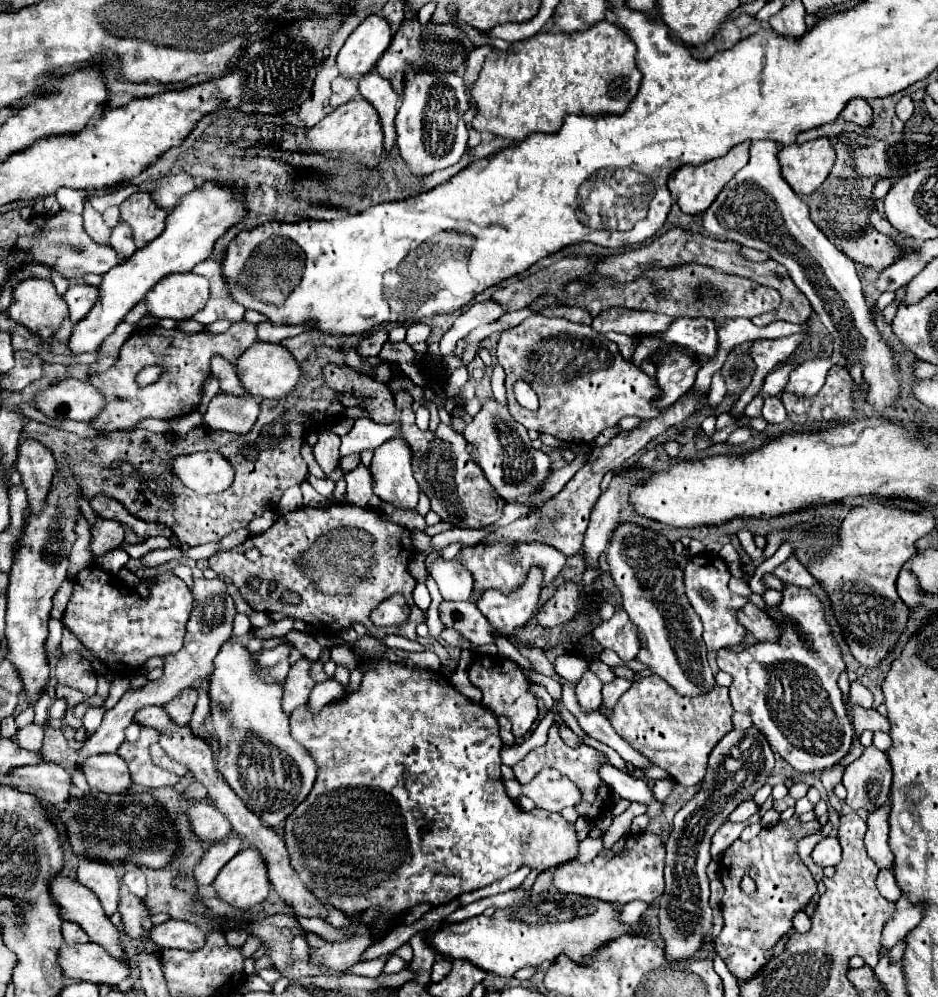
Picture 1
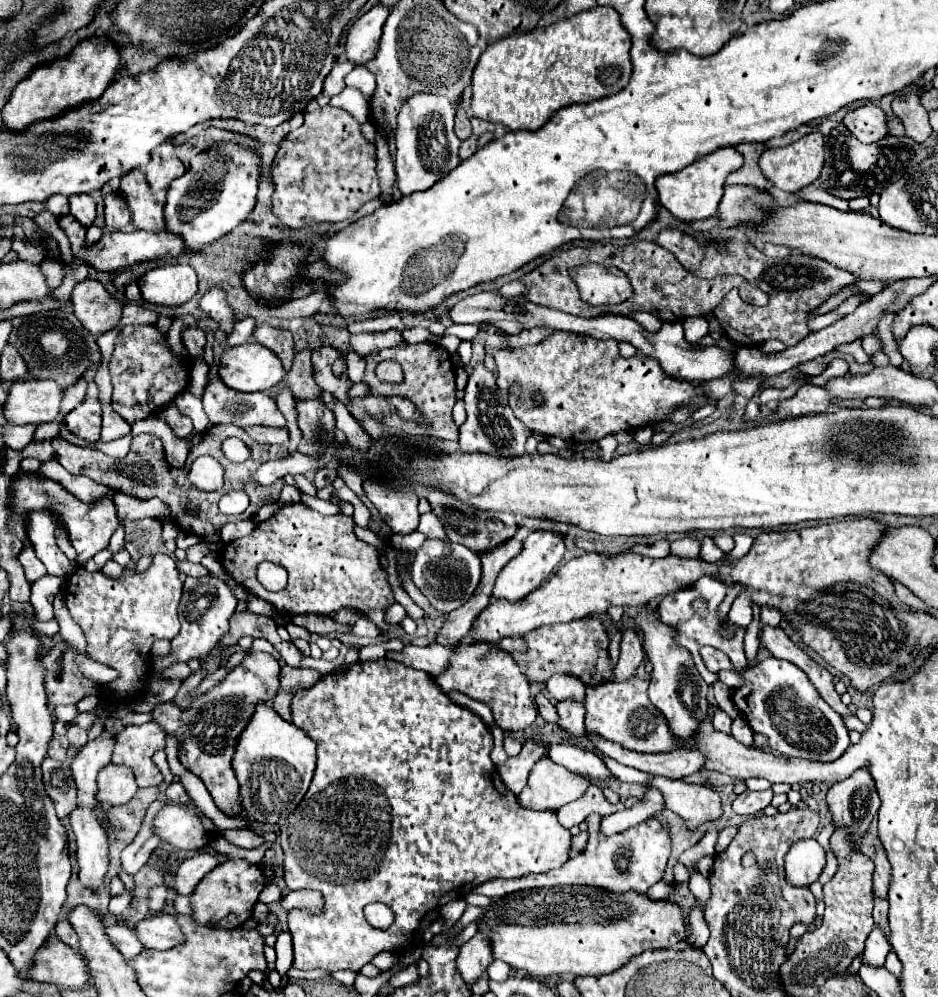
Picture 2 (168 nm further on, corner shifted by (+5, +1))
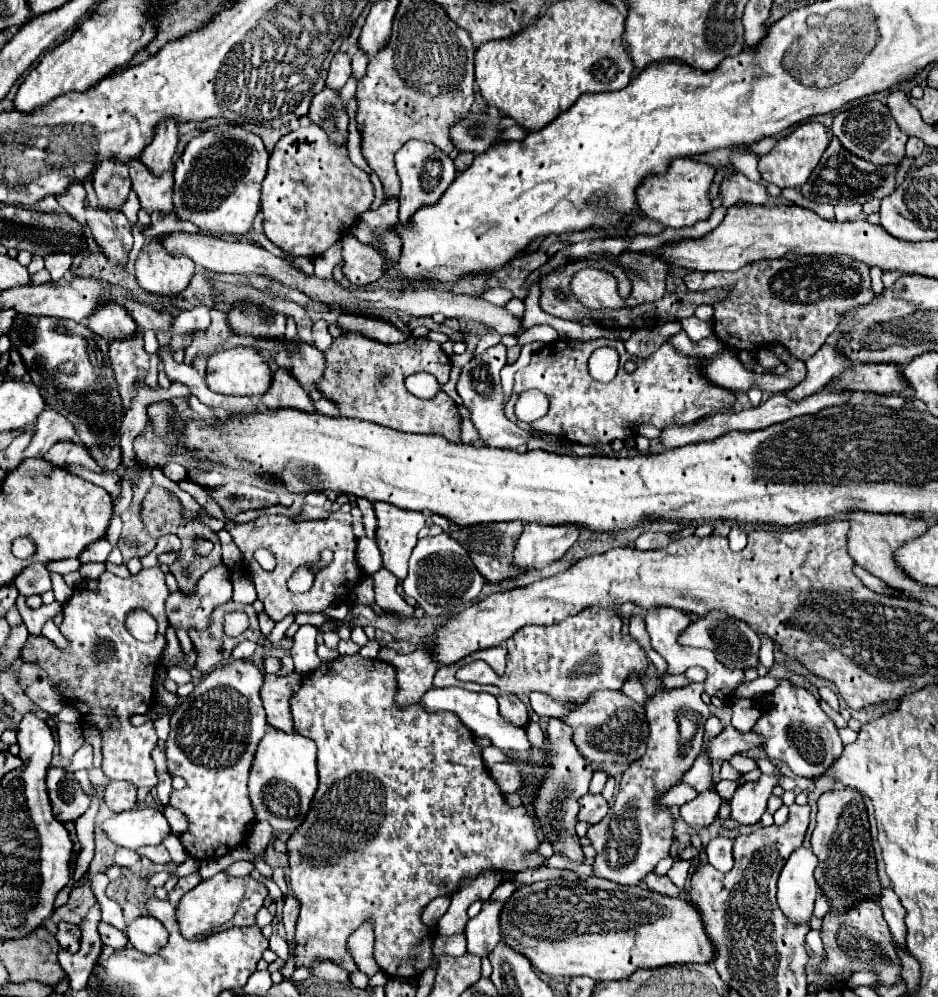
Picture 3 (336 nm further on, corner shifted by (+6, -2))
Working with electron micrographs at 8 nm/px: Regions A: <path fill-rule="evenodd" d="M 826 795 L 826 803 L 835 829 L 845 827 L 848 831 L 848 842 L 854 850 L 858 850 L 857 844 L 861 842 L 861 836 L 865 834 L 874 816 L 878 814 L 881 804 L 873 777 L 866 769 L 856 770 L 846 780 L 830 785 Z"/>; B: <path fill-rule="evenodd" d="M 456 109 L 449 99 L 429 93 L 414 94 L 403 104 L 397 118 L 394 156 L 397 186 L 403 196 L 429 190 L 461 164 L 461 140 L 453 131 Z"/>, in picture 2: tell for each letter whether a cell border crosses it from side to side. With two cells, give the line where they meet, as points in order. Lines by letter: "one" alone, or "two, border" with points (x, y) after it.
A: one
B: one

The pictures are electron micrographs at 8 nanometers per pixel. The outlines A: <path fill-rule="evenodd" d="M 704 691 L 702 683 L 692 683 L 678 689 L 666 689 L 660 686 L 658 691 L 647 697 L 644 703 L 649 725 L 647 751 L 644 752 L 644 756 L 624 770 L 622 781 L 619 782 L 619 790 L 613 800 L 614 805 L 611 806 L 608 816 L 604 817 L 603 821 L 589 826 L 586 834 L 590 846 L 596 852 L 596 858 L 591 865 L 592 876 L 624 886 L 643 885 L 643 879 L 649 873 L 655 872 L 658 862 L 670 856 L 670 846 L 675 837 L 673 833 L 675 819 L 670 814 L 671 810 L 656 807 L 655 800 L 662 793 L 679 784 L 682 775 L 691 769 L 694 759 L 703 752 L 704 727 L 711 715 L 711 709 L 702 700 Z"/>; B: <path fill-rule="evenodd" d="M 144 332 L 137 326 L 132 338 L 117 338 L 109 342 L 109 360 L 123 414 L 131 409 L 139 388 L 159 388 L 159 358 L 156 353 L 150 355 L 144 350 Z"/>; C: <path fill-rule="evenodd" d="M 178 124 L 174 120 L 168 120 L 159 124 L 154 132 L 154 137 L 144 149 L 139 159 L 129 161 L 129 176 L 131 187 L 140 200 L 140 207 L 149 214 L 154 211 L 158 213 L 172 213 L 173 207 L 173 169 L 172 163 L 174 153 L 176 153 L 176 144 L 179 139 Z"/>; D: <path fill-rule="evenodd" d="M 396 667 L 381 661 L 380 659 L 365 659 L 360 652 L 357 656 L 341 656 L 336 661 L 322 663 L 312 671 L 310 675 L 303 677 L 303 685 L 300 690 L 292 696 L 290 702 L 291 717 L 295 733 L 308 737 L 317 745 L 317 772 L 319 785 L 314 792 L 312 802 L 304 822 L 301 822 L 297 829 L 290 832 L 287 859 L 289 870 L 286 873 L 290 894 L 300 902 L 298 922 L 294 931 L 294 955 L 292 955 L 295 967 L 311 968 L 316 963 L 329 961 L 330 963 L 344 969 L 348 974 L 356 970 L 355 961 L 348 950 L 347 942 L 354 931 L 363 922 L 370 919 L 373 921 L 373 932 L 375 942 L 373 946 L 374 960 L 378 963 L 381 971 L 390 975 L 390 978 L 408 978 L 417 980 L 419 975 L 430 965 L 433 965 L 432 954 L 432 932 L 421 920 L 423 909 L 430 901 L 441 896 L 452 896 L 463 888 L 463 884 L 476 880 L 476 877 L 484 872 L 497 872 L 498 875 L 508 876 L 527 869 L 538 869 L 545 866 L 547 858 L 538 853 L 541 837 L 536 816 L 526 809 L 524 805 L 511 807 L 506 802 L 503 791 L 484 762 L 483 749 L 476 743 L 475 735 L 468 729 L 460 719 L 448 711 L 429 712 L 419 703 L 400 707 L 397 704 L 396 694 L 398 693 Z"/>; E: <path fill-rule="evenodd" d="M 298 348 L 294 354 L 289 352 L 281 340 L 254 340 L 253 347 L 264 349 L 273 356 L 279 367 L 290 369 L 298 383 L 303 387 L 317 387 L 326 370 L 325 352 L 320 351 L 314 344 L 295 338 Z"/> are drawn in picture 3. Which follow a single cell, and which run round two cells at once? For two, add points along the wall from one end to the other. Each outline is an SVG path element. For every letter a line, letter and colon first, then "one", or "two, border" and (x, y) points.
A: one
B: one
C: two, border (139, 159), (144, 167), (153, 175), (159, 176), (164, 171), (172, 172)
D: one
E: one

